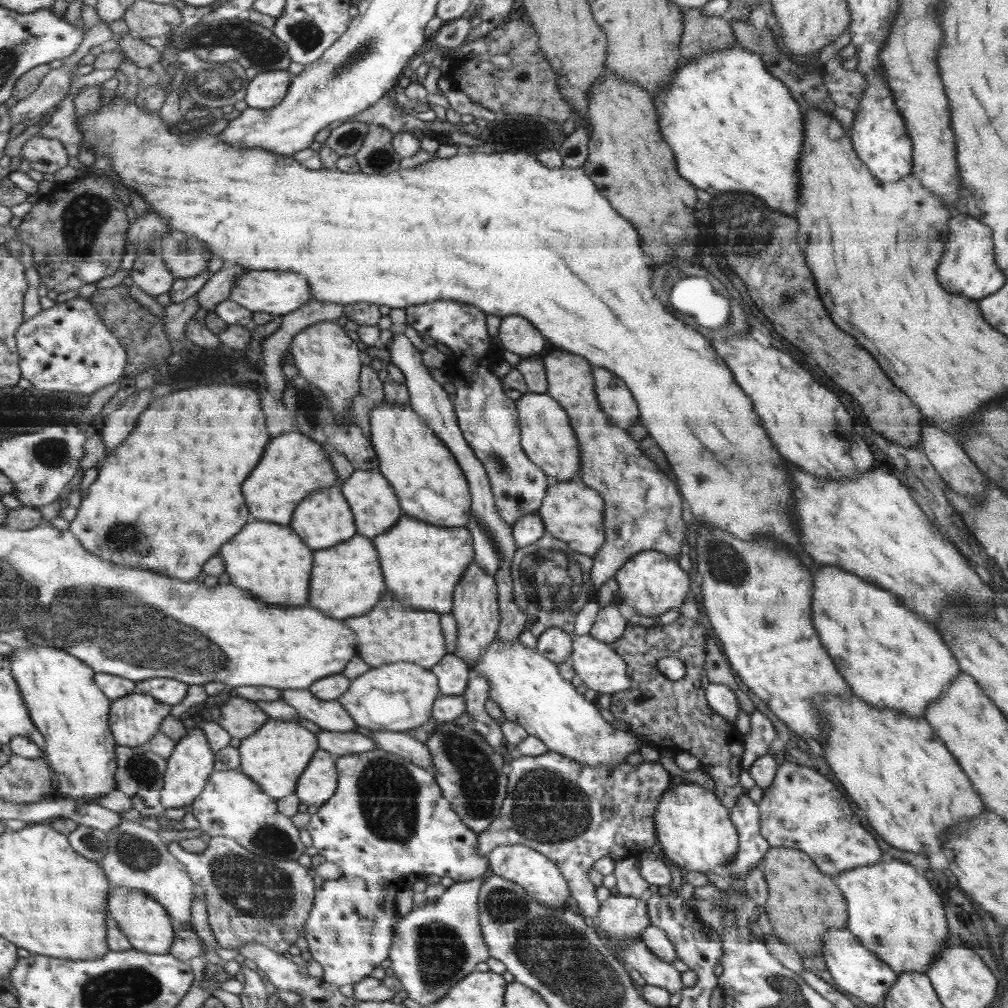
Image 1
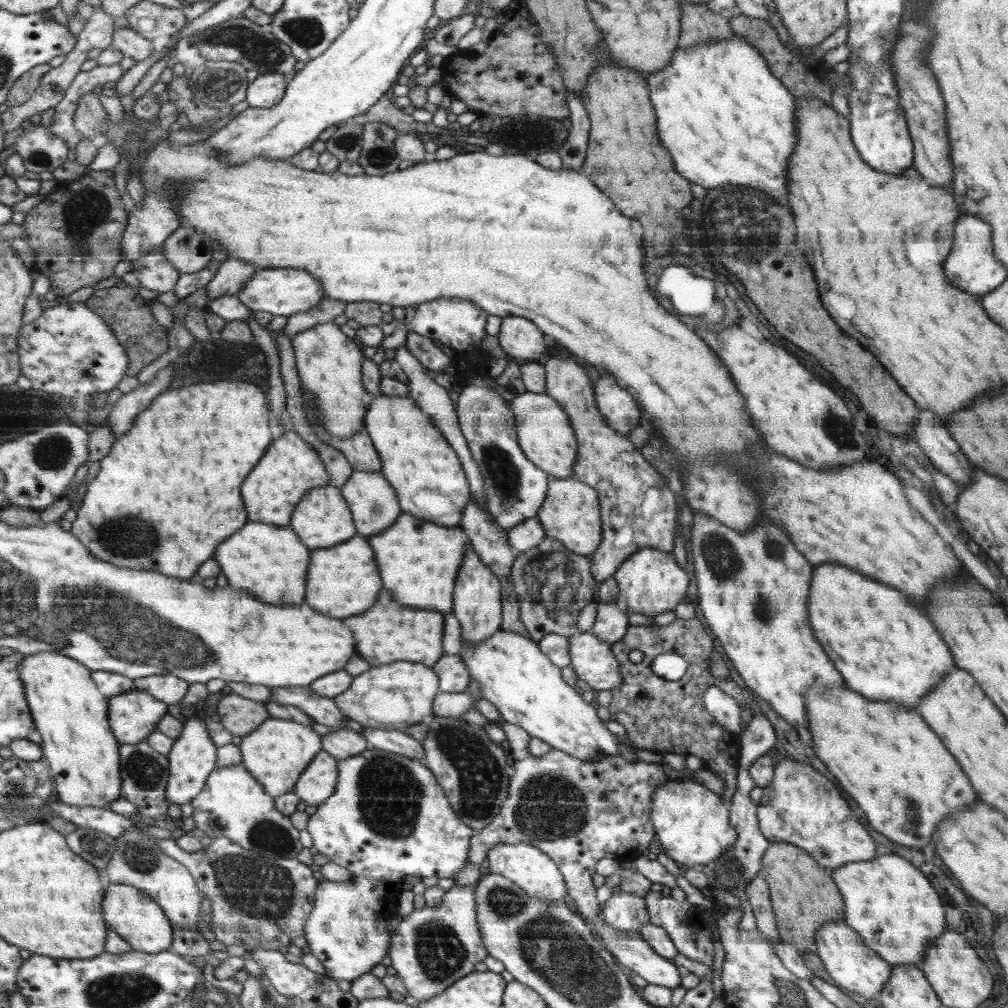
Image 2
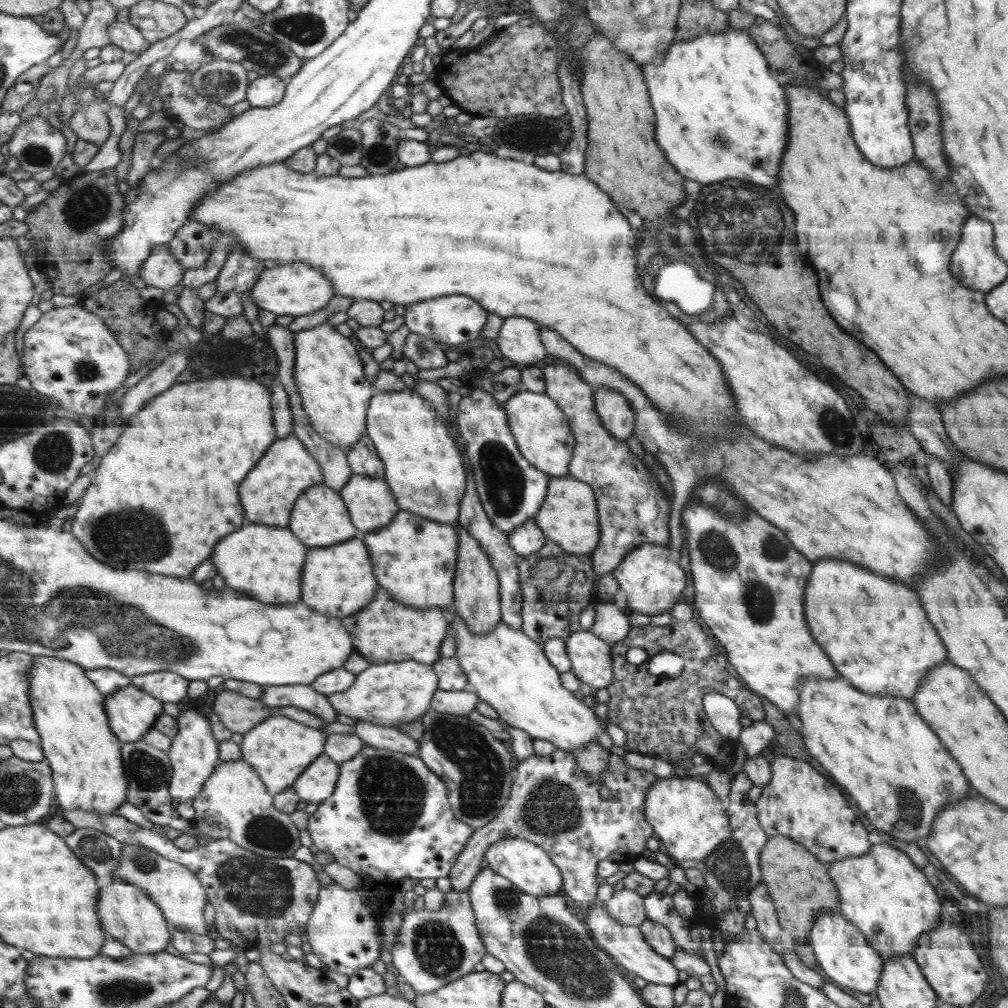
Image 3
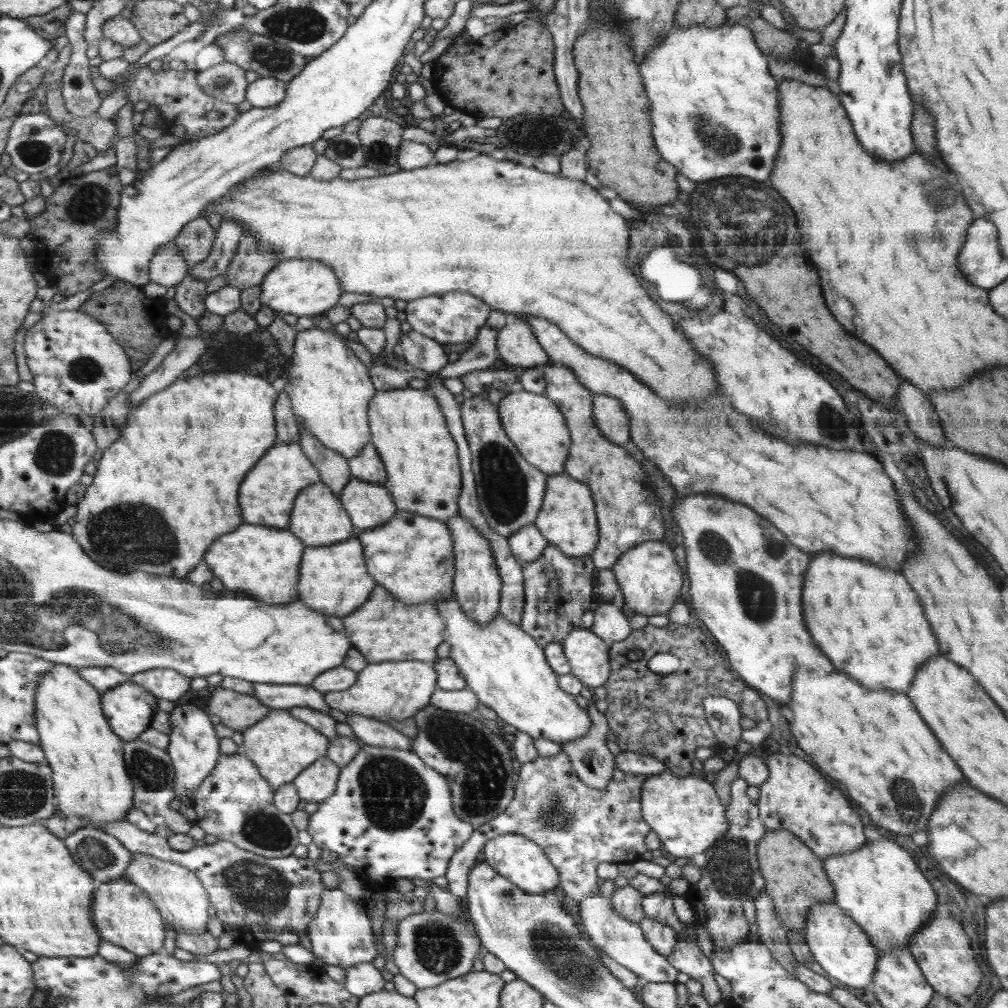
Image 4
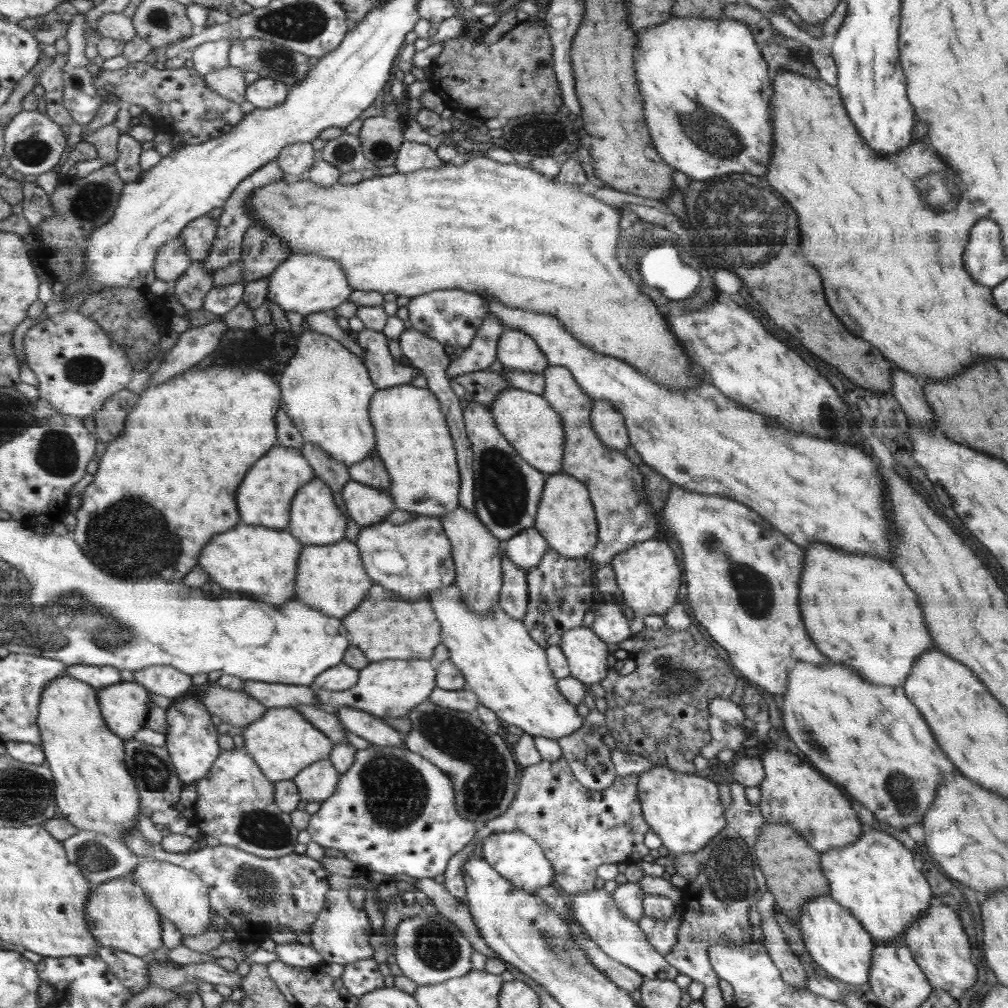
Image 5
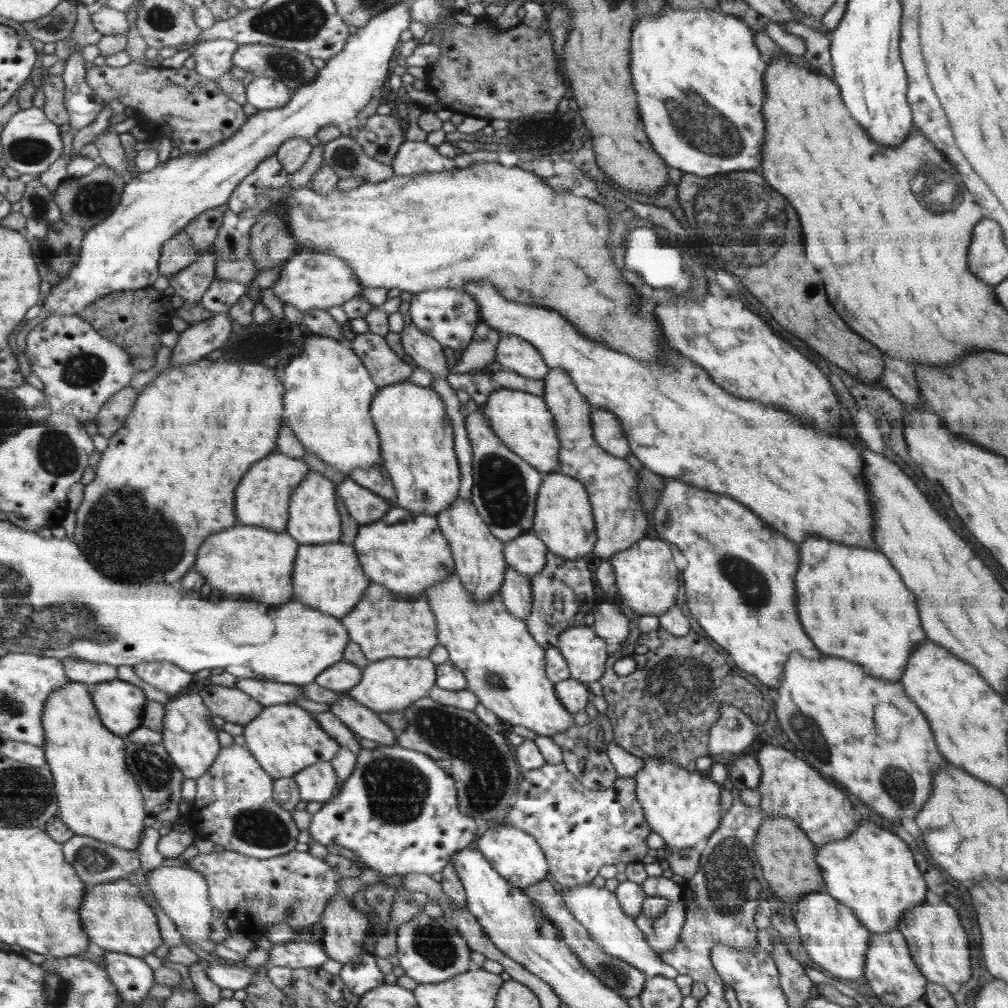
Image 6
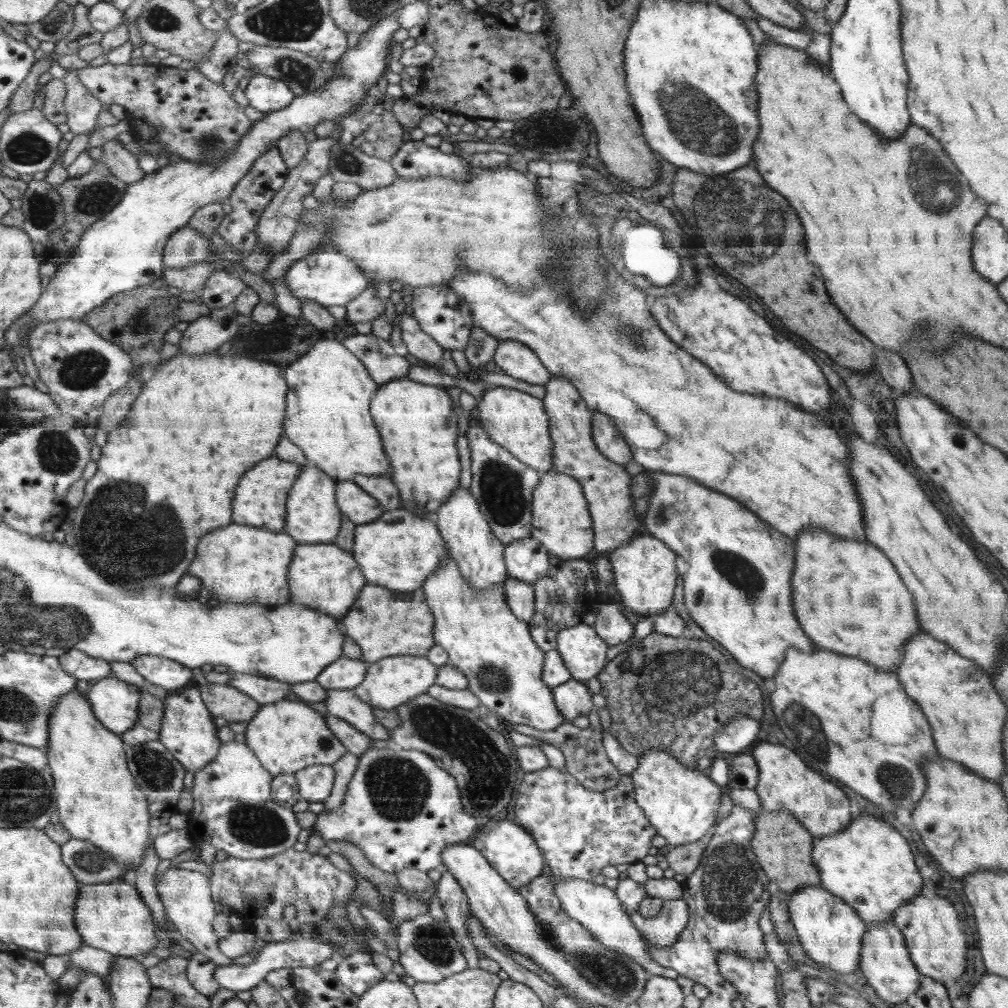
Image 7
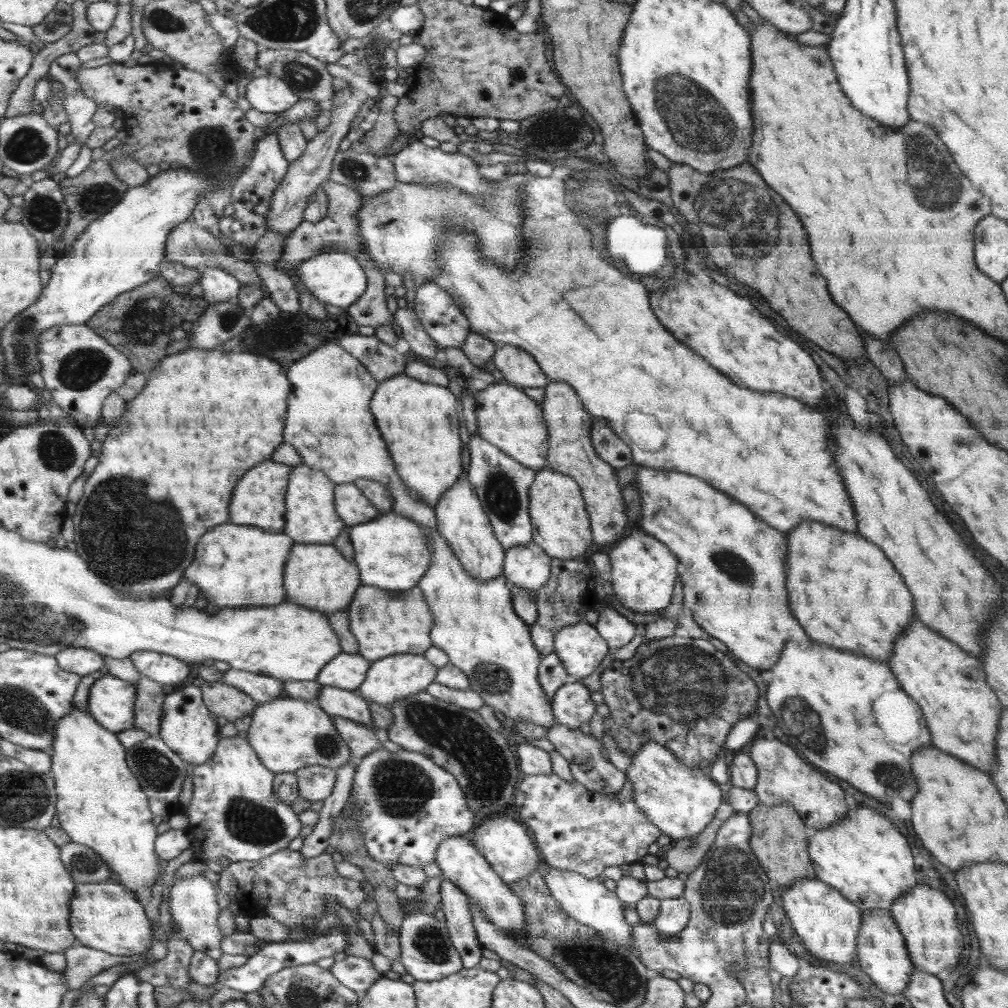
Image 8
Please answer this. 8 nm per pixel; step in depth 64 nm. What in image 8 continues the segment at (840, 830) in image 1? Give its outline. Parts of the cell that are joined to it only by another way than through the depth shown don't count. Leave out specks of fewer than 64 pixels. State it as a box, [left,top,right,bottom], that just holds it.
[750,736,848,831]

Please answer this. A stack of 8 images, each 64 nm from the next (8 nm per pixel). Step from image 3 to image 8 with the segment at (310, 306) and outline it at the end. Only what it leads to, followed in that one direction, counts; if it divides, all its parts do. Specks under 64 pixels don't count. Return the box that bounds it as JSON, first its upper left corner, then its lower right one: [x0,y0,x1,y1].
[297,249,369,309]

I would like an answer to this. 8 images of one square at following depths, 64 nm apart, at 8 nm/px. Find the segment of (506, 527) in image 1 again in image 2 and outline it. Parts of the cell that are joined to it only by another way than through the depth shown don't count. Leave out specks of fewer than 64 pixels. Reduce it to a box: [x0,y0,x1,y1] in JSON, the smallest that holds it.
[393,344,489,514]

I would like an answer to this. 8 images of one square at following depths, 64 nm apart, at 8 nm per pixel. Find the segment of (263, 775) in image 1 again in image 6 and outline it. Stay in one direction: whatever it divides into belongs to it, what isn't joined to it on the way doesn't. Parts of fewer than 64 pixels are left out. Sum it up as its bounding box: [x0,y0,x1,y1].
[244,703,342,780]

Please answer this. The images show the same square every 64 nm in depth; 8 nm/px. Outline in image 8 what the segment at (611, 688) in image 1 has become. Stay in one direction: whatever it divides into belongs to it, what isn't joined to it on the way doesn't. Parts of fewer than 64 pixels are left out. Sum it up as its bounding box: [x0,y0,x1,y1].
[554,620,608,679]

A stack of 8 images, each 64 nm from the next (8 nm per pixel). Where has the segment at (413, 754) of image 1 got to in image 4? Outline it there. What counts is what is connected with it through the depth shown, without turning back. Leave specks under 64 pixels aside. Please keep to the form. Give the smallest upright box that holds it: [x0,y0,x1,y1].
[346,713,412,750]

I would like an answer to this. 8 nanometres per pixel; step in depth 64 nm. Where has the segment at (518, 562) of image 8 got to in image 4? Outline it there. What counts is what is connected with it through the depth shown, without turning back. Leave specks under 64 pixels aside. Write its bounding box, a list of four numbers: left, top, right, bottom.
[507,524,549,565]

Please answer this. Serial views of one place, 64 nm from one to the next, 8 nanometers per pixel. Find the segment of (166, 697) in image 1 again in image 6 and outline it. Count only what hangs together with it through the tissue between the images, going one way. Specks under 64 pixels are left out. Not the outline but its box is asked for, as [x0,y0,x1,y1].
[135,661,225,781]

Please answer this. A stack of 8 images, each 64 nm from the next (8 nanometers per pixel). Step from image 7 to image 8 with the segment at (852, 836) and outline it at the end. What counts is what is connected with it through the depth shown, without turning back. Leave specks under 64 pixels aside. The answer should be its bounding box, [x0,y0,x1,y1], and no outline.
[810,802,916,911]

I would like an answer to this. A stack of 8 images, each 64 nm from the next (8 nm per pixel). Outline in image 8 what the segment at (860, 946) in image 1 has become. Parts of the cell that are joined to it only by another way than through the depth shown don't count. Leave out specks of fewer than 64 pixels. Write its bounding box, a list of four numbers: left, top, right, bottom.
[783,877,863,965]

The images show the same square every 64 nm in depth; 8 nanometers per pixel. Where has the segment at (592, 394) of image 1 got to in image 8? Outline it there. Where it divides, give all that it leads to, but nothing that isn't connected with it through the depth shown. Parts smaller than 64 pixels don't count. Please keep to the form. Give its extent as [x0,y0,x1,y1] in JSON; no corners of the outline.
[542,381,626,549]

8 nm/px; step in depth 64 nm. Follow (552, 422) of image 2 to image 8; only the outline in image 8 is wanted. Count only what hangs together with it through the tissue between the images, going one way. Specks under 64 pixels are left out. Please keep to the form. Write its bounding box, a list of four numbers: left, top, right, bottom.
[474,383,550,468]

